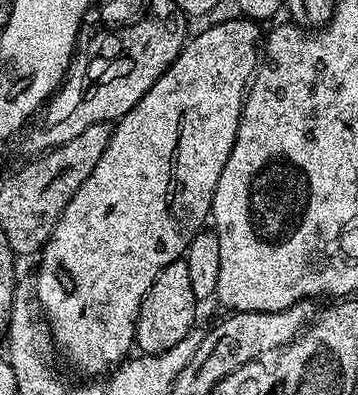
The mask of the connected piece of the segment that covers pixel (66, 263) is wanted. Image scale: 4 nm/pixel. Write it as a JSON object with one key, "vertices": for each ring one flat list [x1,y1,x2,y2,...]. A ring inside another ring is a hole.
{"vertices":[[241,16,234,20,230,20,228,23,218,23,216,25,205,25,205,30,201,32,197,38,189,37,185,41,184,49,181,50,179,56,174,60,172,67,168,69,164,75,155,82,154,85,150,88,150,92,146,92,146,96,142,96,142,100,138,100,138,104,129,112,125,114,119,122,115,123,112,139,110,144,106,148,106,152,102,152,102,160,98,160,98,164,94,164,94,172,90,172,90,176,86,180,86,184,82,184,82,188,72,197,72,200,68,207,65,208,62,216,58,220,58,224,54,228,54,232,48,237,47,242,44,243,44,247,48,249,48,266,44,266,44,274,40,278,40,294,42,295,42,304,48,305,48,311,52,313,52,318,56,318,56,331,58,332,59,338,64,338,64,343,66,343,66,348,70,352,74,352,74,356,82,364,82,368,102,368,103,362,112,362,112,358,115,358,118,363,123,363,125,361,128,349,133,349,134,339,136,336,136,318,140,314,140,305,142,300,146,296,146,292,150,288,150,284,154,284,154,280,158,276,158,272,166,264,175,262,177,260,183,259,185,257,187,248,189,244,195,240,197,234,201,233,205,229,204,221,207,223,209,221,211,212,212,212,212,197,214,192,218,188,218,176,222,176,222,168,226,168,226,160,230,156,230,152,234,148,234,140,238,136,238,128,240,127,240,117,244,111,244,100,250,89,250,83,258,69,258,61,256,62,256,50,258,54,258,47,262,42,262,30,260,30,255,21,247,16]]}

